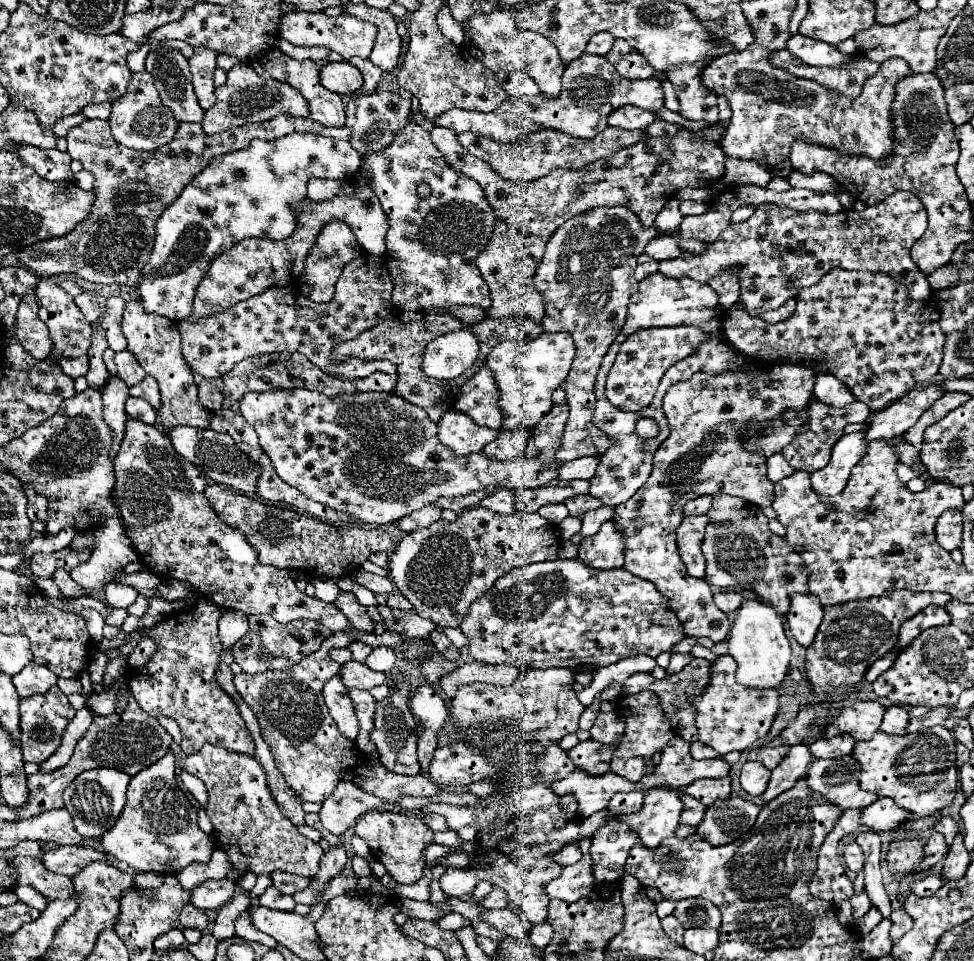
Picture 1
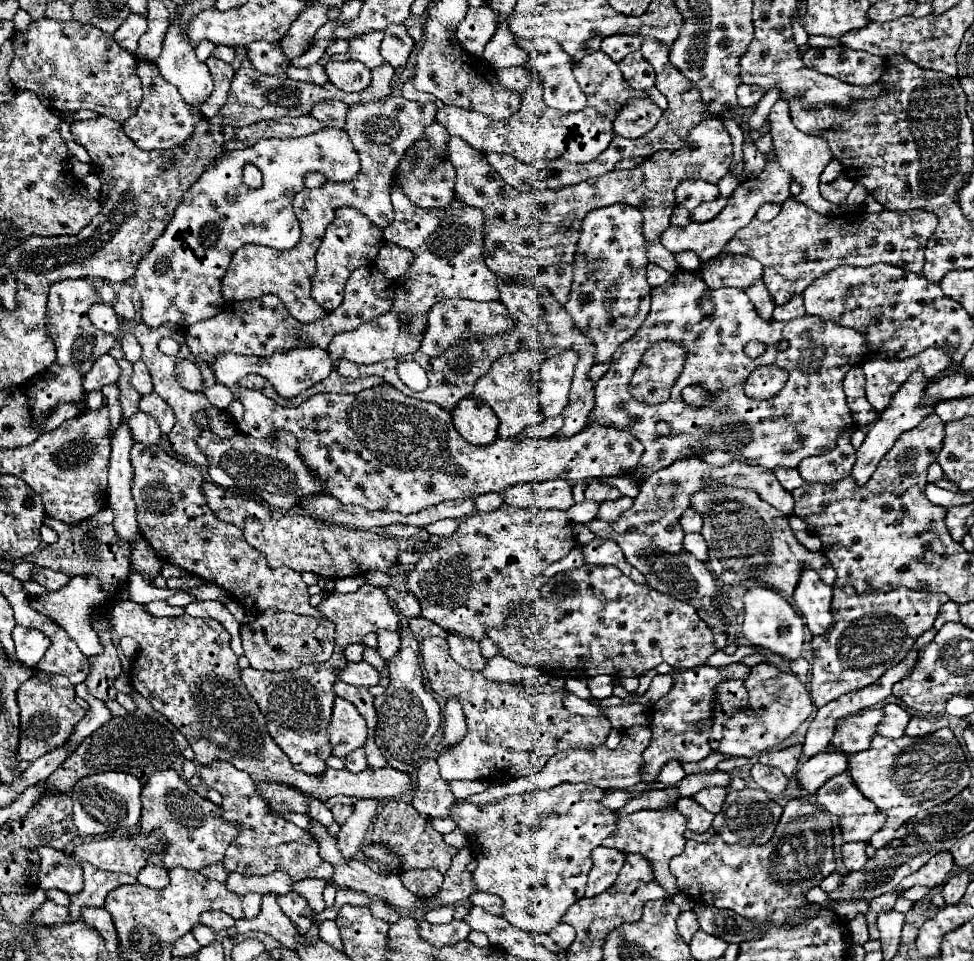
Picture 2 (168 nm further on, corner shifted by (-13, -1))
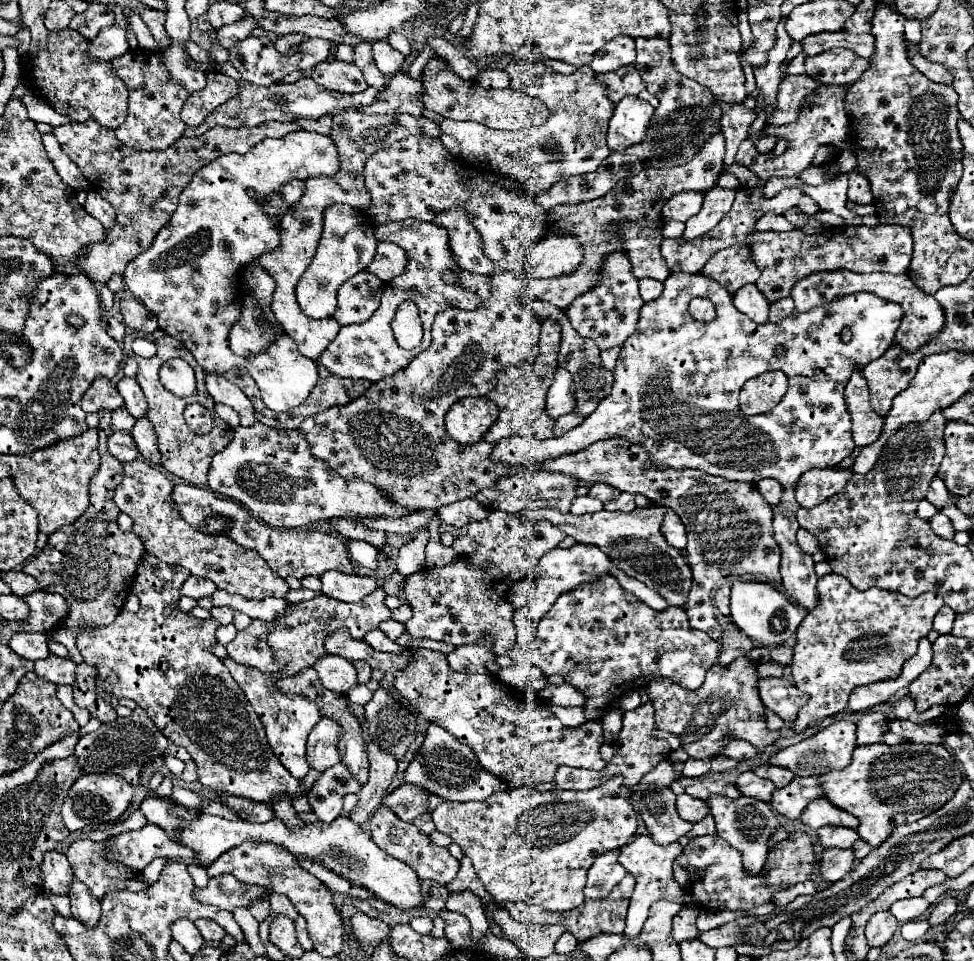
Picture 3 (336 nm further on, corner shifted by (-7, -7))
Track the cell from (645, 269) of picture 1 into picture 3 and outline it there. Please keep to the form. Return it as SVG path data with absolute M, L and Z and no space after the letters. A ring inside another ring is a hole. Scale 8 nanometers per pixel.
M643 279L639 281L639 289L641 289L641 299L643 301L651 301L651 299L657 299L663 291L663 283L657 283L657 281L651 281L651 279Z

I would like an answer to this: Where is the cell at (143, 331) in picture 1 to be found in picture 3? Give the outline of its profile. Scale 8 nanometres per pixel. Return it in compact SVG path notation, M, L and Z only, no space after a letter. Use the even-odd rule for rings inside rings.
M157 331L157 333L131 333L123 339L123 345L125 345L125 351L127 355L133 355L131 351L131 343L137 339L137 337L143 337L147 341L153 341L155 347L157 347L157 353L155 357L151 359L143 359L143 357L135 357L137 363L139 363L139 373L137 373L137 383L139 387L143 389L143 395L147 399L147 405L149 405L149 413L147 413L147 419L151 421L155 433L157 433L157 449L163 457L163 467L173 473L175 477L181 477L185 479L187 483L195 485L195 487L205 487L207 485L207 469L211 465L211 459L215 453L223 451L231 439L233 439L233 429L229 425L225 425L225 421L221 421L221 417L217 417L215 413L215 401L213 397L209 397L209 393L205 393L205 371L201 369L201 365L197 365L197 361L193 361L191 353L173 337L169 337L165 331ZM173 357L179 357L179 359L185 359L193 369L195 369L195 379L197 379L197 393L191 395L191 397L177 397L173 395L171 391L167 391L163 387L163 383L159 381L159 367L167 361L167 359L173 359ZM189 403L199 403L199 405L205 405L209 409L209 413L213 415L213 429L205 435L205 437L197 437L197 433L193 433L185 419L183 419L183 409L189 405Z

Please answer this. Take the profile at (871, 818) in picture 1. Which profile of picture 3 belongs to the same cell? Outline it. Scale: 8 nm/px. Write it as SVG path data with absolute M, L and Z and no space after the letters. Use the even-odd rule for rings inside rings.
M821 827L817 829L817 841L823 847L841 847L841 849L849 849L855 841L859 839L855 829L847 829L847 827Z

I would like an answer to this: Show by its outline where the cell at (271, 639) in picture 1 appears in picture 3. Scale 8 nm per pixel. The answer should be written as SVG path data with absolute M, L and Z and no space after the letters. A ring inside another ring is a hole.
M255 619L245 631L239 631L237 637L227 645L227 655L241 665L251 665L265 673L279 671L281 665L273 661L273 651L265 641L269 629L273 629L273 623Z

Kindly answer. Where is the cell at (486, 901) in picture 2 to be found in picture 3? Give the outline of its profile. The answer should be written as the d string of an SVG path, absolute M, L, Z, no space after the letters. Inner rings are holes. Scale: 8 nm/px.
M461 891L461 893L451 893L447 899L447 909L457 911L461 915L465 915L471 923L471 931L473 931L473 943L477 943L485 931L489 931L489 923L483 911L483 905L479 901L479 897L475 897L473 891Z

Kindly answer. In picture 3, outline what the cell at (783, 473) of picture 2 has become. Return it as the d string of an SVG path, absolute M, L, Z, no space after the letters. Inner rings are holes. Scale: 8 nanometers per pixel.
M761 479L757 483L757 489L769 505L777 505L777 501L781 499L781 485L773 479Z

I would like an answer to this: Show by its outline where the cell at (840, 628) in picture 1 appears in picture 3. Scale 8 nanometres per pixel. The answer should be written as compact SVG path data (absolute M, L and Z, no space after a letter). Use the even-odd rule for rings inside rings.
M835 573L819 579L817 595L819 595L819 605L813 611L809 611L809 615L797 627L797 643L791 663L791 675L793 675L793 683L801 691L809 693L811 699L807 705L799 709L797 719L791 725L793 733L805 731L807 727L811 727L813 721L821 721L825 717L841 713L847 707L849 693L855 687L871 685L885 679L897 679L905 661L913 657L913 653L917 651L919 639L933 629L933 617L945 605L943 597L933 591L921 593L915 599L877 587L871 587L867 591L857 591L853 589L853 585L849 585L845 577Z

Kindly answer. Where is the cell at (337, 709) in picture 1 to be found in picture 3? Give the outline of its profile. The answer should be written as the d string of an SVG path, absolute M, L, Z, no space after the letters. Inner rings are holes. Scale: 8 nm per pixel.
M323 717L307 739L307 763L315 771L325 771L341 761L337 753L337 741L341 737L341 727L329 719Z

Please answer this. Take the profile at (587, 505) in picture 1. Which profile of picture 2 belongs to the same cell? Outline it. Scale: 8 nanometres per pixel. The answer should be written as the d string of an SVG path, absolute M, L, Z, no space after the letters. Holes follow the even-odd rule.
M591 479L587 489L585 489L585 499L591 499L591 501L597 501L597 503L603 503L603 501L615 501L619 499L619 491L607 487L607 485L601 485L597 479Z

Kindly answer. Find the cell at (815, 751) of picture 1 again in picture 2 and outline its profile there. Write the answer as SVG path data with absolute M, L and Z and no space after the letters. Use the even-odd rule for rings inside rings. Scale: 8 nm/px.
M825 749L801 765L801 769L797 771L797 779L805 791L813 793L833 775L847 771L847 763L849 763L849 757L845 751L837 751L837 749L827 751Z

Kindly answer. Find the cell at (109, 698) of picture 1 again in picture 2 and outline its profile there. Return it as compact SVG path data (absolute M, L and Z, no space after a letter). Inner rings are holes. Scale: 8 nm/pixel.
M85 683L75 685L75 691L77 691L77 695L79 695L81 699L85 699L85 701L91 705L89 711L87 711L87 715L83 717L83 721L77 723L73 735L69 737L69 739L79 739L79 741L83 741L83 739L85 739L87 735L91 735L95 729L99 729L101 725L105 725L107 721L111 721L113 715L111 715L111 711L107 709L107 705L105 705L101 699L93 697L93 695L87 691L87 685L85 685Z

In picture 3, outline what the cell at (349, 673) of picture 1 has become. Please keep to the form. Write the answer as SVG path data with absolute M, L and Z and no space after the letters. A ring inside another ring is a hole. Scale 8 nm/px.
M323 655L315 661L315 671L325 689L335 693L347 693L353 685L357 685L357 671L353 665L339 655Z

